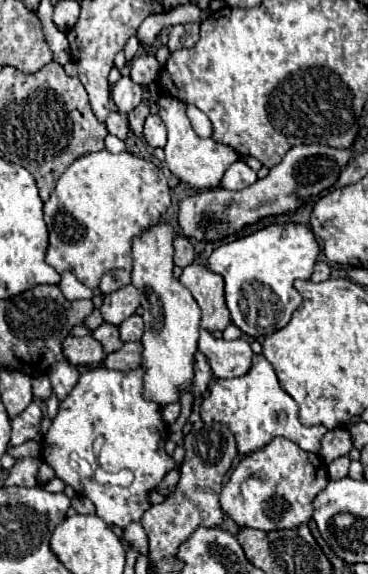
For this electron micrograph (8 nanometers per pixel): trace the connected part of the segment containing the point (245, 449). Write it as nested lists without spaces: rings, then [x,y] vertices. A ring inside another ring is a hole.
[[[253,355],[253,365],[247,375],[235,379],[215,379],[209,385],[209,393],[200,406],[200,417],[203,422],[225,421],[229,431],[235,435],[237,449],[243,455],[251,455],[251,451],[265,447],[275,437],[285,437],[303,447],[305,451],[317,453],[323,435],[327,429],[323,425],[305,427],[297,417],[297,403],[291,395],[287,395],[275,375],[273,365],[263,355]]]

